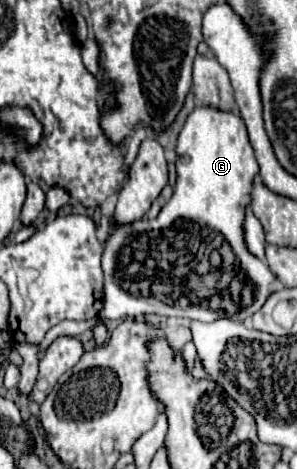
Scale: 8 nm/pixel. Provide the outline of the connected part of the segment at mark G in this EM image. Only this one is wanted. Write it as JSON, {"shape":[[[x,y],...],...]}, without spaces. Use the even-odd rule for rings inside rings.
{"shape":[[[199,105],[187,117],[185,127],[177,139],[177,185],[169,203],[161,209],[155,221],[149,225],[115,223],[109,225],[109,239],[103,249],[103,271],[105,271],[105,297],[101,319],[123,319],[127,315],[163,315],[163,317],[187,317],[209,323],[209,319],[227,317],[235,321],[245,321],[253,317],[269,299],[271,283],[275,275],[265,261],[253,257],[245,249],[243,241],[243,217],[249,205],[249,191],[259,165],[249,143],[249,133],[245,121],[235,111],[221,111],[209,105]],[[237,271],[245,271],[255,285],[253,297],[243,301],[241,283]]]}

